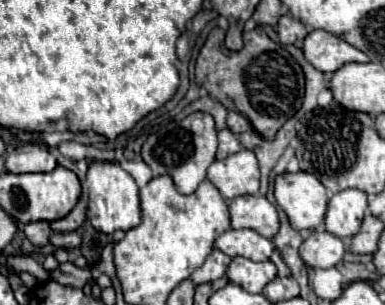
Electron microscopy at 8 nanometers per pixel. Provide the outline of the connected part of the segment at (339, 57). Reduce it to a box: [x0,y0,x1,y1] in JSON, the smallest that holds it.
[303,31,369,73]

